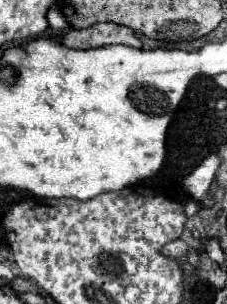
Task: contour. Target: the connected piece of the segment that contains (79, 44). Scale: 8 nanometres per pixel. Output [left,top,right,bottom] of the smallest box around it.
[59,24,143,50]

